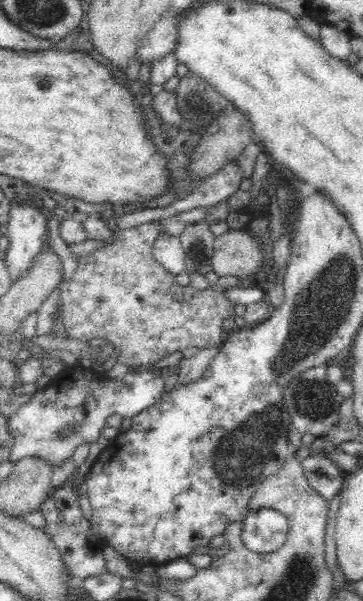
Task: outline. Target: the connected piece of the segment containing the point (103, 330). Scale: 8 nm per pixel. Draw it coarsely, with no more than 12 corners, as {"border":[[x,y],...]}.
{"border":[[160,222],[77,257],[64,335],[128,368],[221,343],[235,305],[178,286]]}

